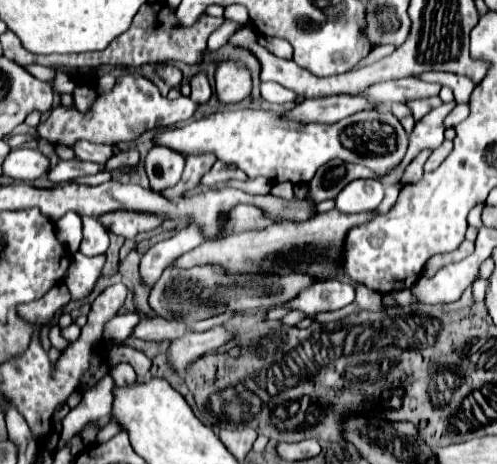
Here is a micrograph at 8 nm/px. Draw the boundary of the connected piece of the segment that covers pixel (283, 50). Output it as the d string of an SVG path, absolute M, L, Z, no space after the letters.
M259 37L259 41L269 49L273 51L277 57L285 57L289 59L293 55L293 49L287 41L281 41L281 39L273 39L273 37Z

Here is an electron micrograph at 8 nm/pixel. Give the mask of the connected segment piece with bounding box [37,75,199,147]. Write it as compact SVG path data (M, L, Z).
M125 75L117 79L117 85L111 93L99 95L87 115L79 113L77 109L67 109L67 107L57 107L49 113L49 117L37 125L39 137L47 139L49 143L65 143L73 145L73 141L79 139L89 139L93 143L121 143L121 141L133 141L139 137L143 131L153 129L153 127L173 127L181 121L187 121L193 117L197 111L199 103L195 103L191 97L179 97L179 99L167 99L159 93L159 89L139 77L139 75Z

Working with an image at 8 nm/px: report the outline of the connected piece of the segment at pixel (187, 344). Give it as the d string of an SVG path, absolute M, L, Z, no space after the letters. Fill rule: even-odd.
M223 325L213 327L209 331L203 331L203 333L187 333L187 337L171 341L169 363L177 373L181 373L201 353L229 343L231 335L233 333L229 333L229 329Z

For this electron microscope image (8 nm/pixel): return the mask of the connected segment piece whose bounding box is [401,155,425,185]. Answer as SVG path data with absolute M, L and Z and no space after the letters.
M417 155L417 159L409 165L409 169L405 169L405 173L401 177L401 183L403 185L417 183L423 177L423 163L425 163L425 159L421 159L421 155Z

